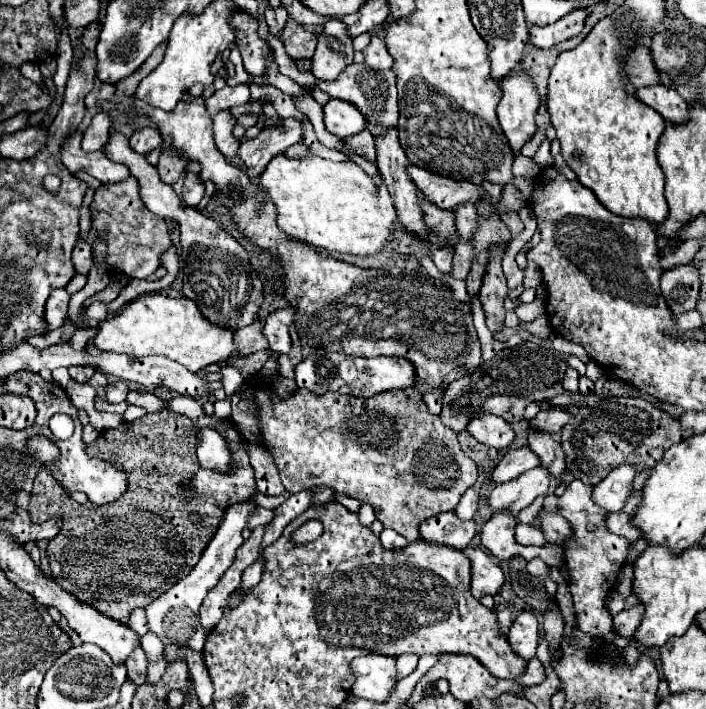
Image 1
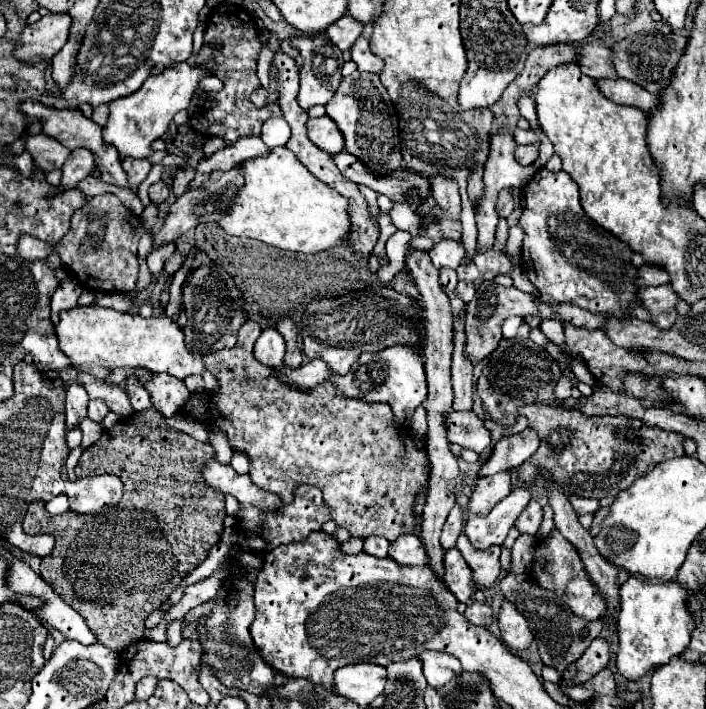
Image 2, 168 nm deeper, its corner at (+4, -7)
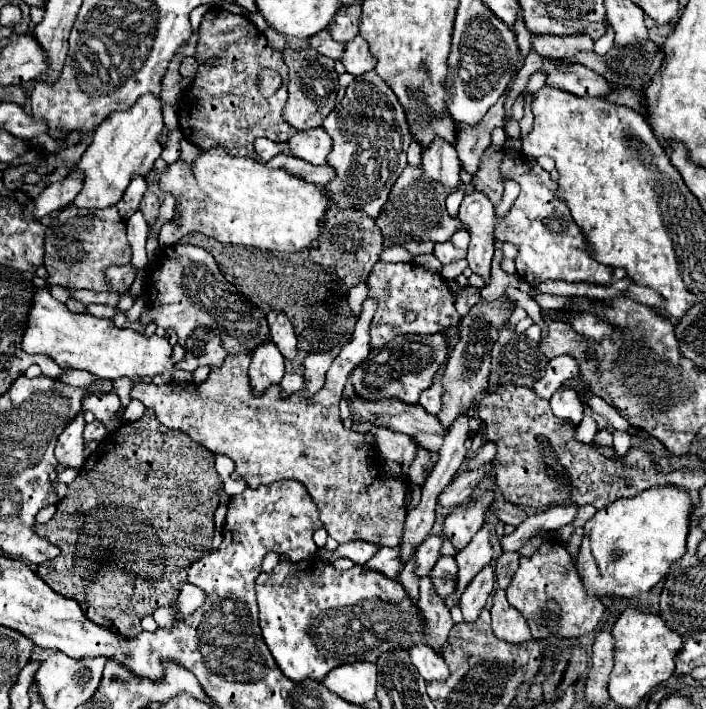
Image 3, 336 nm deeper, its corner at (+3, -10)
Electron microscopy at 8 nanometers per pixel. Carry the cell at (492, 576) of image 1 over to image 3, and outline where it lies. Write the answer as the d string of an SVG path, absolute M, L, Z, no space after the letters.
M443 555L433 567L433 585L441 597L451 597L457 589L457 563L455 557Z

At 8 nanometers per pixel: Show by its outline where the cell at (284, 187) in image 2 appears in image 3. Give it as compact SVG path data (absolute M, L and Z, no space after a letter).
M223 149L203 151L193 167L179 159L161 173L159 183L165 193L173 193L181 203L181 223L165 223L159 233L161 249L171 247L191 231L199 231L227 245L305 251L323 233L323 217L329 209L329 197L317 185L281 167L271 169L251 157L235 157Z

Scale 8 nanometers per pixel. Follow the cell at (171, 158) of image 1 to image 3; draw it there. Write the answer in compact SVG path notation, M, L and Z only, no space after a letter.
M147 191L145 197L143 197L143 201L141 201L141 205L139 205L139 209L145 213L145 219L147 219L149 225L153 225L155 217L157 217L157 213L159 213L159 207L161 207L159 197L157 197L153 191Z

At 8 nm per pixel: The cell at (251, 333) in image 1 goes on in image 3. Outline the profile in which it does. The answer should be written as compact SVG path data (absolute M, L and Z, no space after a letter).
M373 297L365 299L363 311L361 311L355 331L353 331L353 341L341 349L337 359L333 359L333 363L327 371L325 385L315 395L303 397L307 393L301 389L301 391L293 393L291 397L283 397L279 385L271 385L263 393L257 395L249 381L251 351L243 351L237 355L227 355L225 363L221 367L213 367L207 381L201 385L191 383L191 385L181 387L177 383L163 383L163 385L137 383L131 391L131 397L139 399L145 407L153 409L157 419L165 427L181 429L195 443L207 447L209 451L223 453L223 455L231 457L237 473L247 481L247 487L257 489L259 485L269 485L269 483L281 481L281 479L295 479L295 481L303 483L319 509L319 519L321 519L323 527L335 541L347 543L347 541L363 539L363 541L371 541L379 547L397 547L401 543L403 525L405 525L405 517L407 517L405 497L407 497L409 485L403 477L383 473L373 447L363 443L367 433L359 433L351 427L345 427L345 423L339 415L339 403L343 399L343 389L345 389L347 377L357 363L363 363L367 359L367 355L371 351L369 325L371 325L371 319L373 319L373 313L377 311L377 307L379 307L379 303Z

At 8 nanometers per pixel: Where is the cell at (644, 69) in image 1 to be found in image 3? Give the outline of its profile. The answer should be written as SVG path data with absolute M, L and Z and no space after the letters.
M539 35L533 39L533 49L543 57L553 59L573 59L579 51L591 51L593 41L589 35L573 35L573 37L557 37L557 35Z

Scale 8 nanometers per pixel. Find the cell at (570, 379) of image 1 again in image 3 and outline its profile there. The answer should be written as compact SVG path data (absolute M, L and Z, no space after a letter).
M559 387L553 397L549 399L551 409L557 417L561 419L569 419L571 423L579 423L581 415L583 415L583 405L581 399L577 395L577 391L573 391L571 387Z

